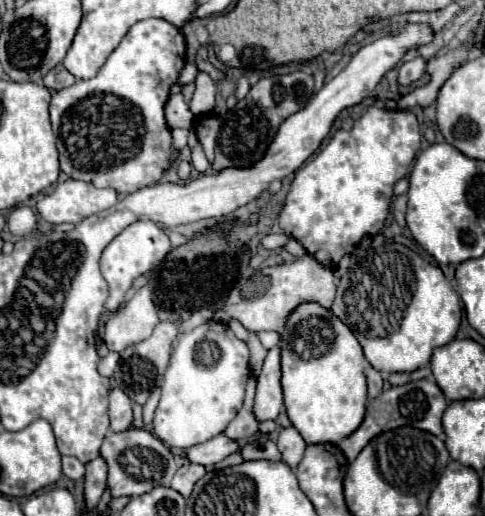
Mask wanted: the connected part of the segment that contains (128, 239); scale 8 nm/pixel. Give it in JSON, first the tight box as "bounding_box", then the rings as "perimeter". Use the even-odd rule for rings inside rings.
{"bounding_box":[101,221,171,311],"perimeter":[[[137,221],[133,225],[129,225],[123,233],[119,233],[103,251],[101,255],[101,273],[109,285],[109,299],[105,303],[107,311],[115,311],[123,299],[127,289],[131,287],[133,279],[137,279],[139,275],[151,271],[154,265],[159,265],[161,259],[165,259],[167,253],[171,249],[169,237],[163,233],[163,229],[153,223],[153,221]]]}

